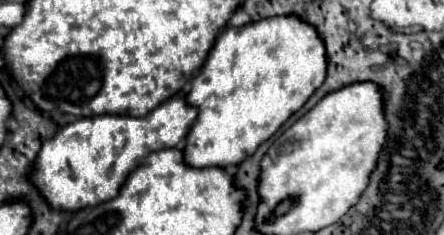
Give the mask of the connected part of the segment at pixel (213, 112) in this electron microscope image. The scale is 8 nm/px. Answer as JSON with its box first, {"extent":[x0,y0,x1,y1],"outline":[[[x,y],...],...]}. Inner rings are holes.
{"extent":[183,16,325,168],"outline":[[[275,16],[241,28],[221,30],[201,66],[199,76],[191,80],[191,90],[185,96],[185,102],[197,108],[197,118],[183,146],[185,164],[191,168],[229,168],[241,164],[309,100],[323,80],[325,46],[321,46],[321,38],[317,38],[317,30],[313,30],[311,24],[305,26],[305,22],[297,22],[293,16]]]}

